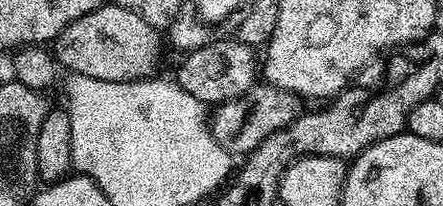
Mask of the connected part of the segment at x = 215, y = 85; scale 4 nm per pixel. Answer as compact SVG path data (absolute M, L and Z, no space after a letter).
M213 38L213 41L204 47L189 50L181 63L176 75L177 84L194 95L206 105L223 104L236 97L241 97L255 85L260 71L260 63L255 48L243 41L233 39Z

